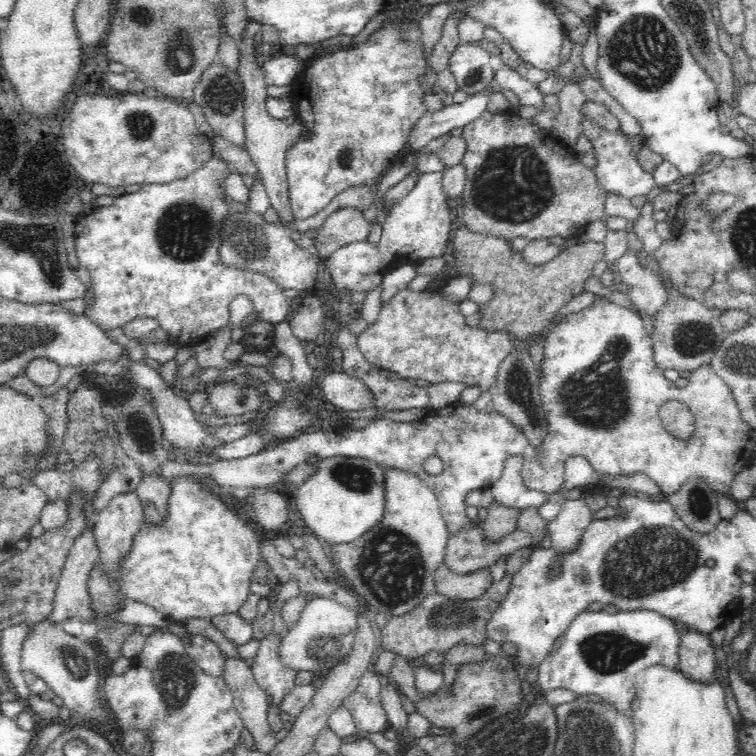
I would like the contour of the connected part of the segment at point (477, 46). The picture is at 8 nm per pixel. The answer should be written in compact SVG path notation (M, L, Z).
M459 43L448 64L458 88L467 95L486 89L495 74L490 58L484 43Z

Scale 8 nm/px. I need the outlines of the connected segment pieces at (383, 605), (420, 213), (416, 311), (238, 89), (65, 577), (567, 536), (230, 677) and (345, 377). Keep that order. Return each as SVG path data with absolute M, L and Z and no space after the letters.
M382 465L385 473L384 518L360 538L348 544L330 545L330 556L350 588L353 588L375 613L402 616L418 606L422 599L435 592L435 572L444 564L445 550L449 539L447 524L443 520L438 497L432 489L414 473L401 472Z
M442 172L422 174L416 186L388 208L379 242L352 242L328 256L328 260L325 260L326 266L332 274L338 298L342 298L346 290L370 292L376 289L382 284L384 275L398 264L416 263L425 258L443 256L451 232L451 211L443 179Z
M408 288L400 290L389 302L384 304L378 313L378 320L358 334L357 347L362 356L371 365L396 373L407 379L422 378L430 383L463 382L468 386L479 386L481 392L486 392L496 382L498 366L502 360L512 352L514 340L501 329L488 330L486 328L470 328L464 324L464 317L460 314L459 304L444 299L444 290L435 292L414 292Z
M218 59L212 62L199 78L193 92L192 101L203 111L216 136L222 136L230 144L245 149L244 89L238 72L230 71Z
M86 527L83 533L76 537L71 546L54 594L54 600L52 600L51 606L54 607L54 610L44 619L48 619L49 622L56 622L58 625L61 625L67 618L76 615L79 615L85 621L93 621L94 611L92 611L93 607L91 606L91 598L88 594L87 582L89 572L96 561L98 561L98 543L96 543L93 529Z
M584 499L566 500L556 518L547 522L552 549L556 552L574 552L582 533L593 521L592 513Z
M224 654L223 678L233 693L235 710L252 734L257 750L269 755L279 742L268 723L267 695L257 684L253 670L243 660Z
M341 368L330 370L320 379L322 395L335 407L353 412L374 406L374 393L359 378Z

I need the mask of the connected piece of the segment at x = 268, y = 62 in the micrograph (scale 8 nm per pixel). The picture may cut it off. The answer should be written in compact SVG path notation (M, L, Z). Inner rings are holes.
M280 53L280 56L266 58L261 69L267 86L293 85L304 69L305 62L297 56Z

